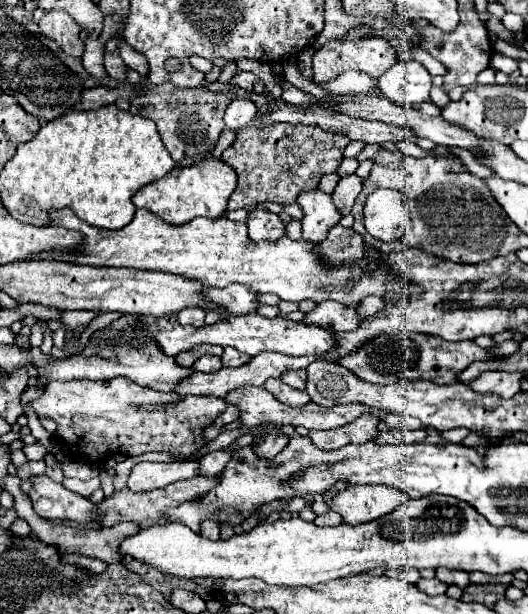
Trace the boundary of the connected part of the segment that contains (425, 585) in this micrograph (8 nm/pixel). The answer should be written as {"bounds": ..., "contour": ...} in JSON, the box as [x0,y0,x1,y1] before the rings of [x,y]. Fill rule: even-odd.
{"bounds":[416,578,448,596],"contour":[[[420,578],[418,584],[416,584],[416,588],[422,590],[422,592],[426,592],[426,594],[430,594],[430,596],[434,596],[434,594],[444,594],[448,586],[442,584],[442,582],[436,580],[436,578],[432,578],[432,580],[428,580],[428,578]]]}

